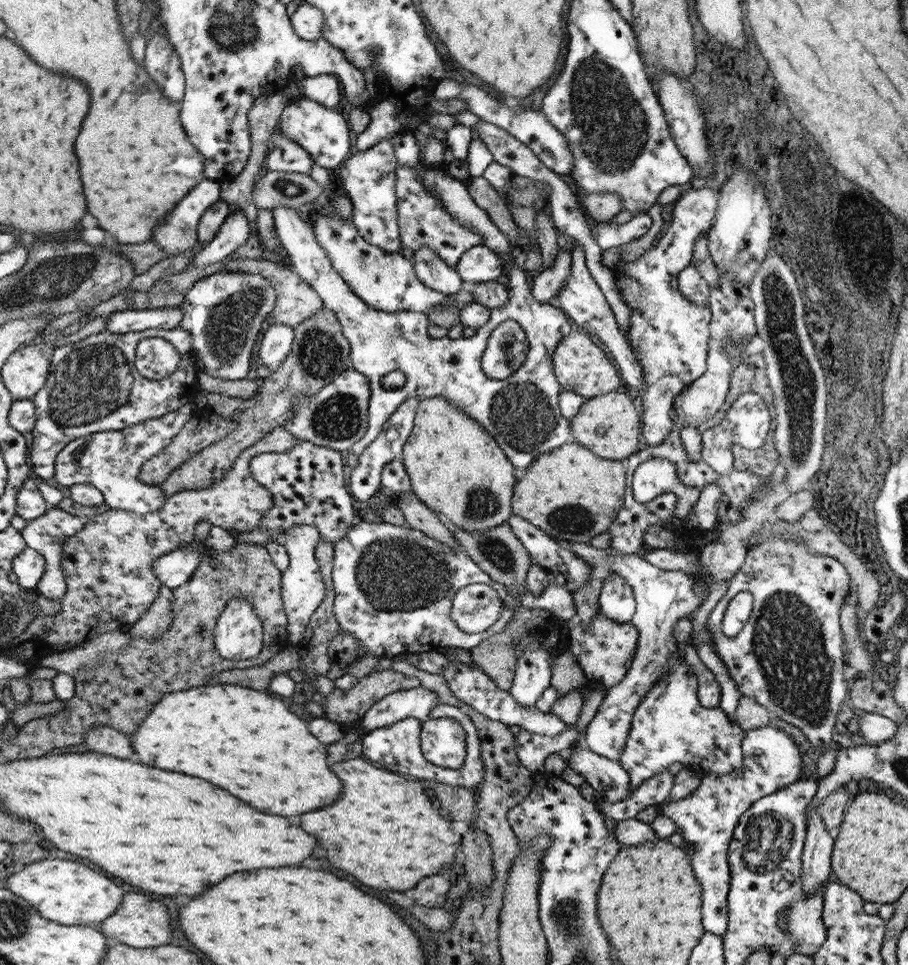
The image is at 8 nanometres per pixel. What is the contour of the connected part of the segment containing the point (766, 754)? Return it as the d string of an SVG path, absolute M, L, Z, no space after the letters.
M769 724L754 730L748 730L743 746L745 754L744 767L740 767L728 775L715 775L712 773L702 775L698 788L692 794L689 794L689 797L677 801L668 801L662 808L662 815L672 819L676 823L677 832L684 837L685 842L689 842L693 846L686 851L690 856L697 880L704 888L703 917L705 929L718 936L724 936L729 926L728 896L729 887L732 886L729 844L733 842L733 832L737 829L741 817L752 808L758 799L774 794L781 788L800 780L800 776L802 776L802 758L800 758L796 743L788 738L788 734L784 734L784 730L780 732L778 726Z

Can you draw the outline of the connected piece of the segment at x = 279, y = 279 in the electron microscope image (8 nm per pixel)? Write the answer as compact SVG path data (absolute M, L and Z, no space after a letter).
M241 259L240 261L229 260L222 272L237 271L257 271L262 276L269 278L270 282L274 284L277 291L277 302L274 305L272 316L272 322L274 323L284 323L294 329L303 320L316 315L318 311L324 310L325 303L321 296L318 296L318 293L306 281L302 281L298 274L284 268L281 263L269 262L264 259L258 261L247 259Z

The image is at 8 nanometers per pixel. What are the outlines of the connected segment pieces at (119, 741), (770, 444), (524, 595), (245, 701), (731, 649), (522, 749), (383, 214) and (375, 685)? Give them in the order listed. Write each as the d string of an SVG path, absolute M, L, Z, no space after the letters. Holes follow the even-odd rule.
M98 725L90 727L89 731L86 736L86 746L89 750L118 758L130 758L130 754L134 754L130 738L118 732L118 729Z
M770 436L760 448L752 450L739 444L732 445L733 469L746 471L756 476L768 478L779 464L779 454L775 447L775 440Z
M359 520L342 539L334 545L334 560L332 569L333 611L340 630L353 634L361 647L379 657L396 657L406 653L423 653L440 651L443 648L457 646L472 649L491 636L502 632L517 612L517 604L524 604L526 608L544 608L555 614L555 617L565 621L576 621L577 605L573 593L562 585L548 585L541 593L535 595L524 588L515 595L506 585L492 579L485 570L481 569L463 549L449 547L438 539L434 540L421 530L410 526L396 526L387 522L371 523ZM474 583L490 585L501 596L503 612L500 618L488 630L480 633L465 633L458 628L453 619L453 600L457 592Z
M234 684L200 686L166 696L166 700L150 712L150 720L134 732L132 740L142 764L202 776L202 780L214 780L214 784L230 788L234 796L250 800L254 808L262 808L262 812L274 812L278 816L296 816L318 810L332 804L332 800L338 800L342 792L342 782L326 764L326 748L310 734L308 726L290 712L282 700Z
M774 533L748 551L744 566L731 578L726 593L714 606L707 620L716 654L726 665L740 694L767 708L774 720L794 730L800 728L811 745L823 751L832 742L836 714L848 696L848 684L842 676L844 642L841 610L851 582L849 571L841 561L811 551L802 541L791 539L788 533L782 536ZM744 591L750 592L754 599L751 619L734 638L728 638L721 631L725 610L728 602L738 592Z
M570 724L558 736L542 736L522 728L521 734L516 737L521 764L532 773L540 772L544 760L550 754L566 753L570 745L580 736L581 732L578 730L575 725Z
M393 137L377 142L364 152L358 151L346 164L341 164L336 187L346 192L352 199L354 214L352 223L369 244L389 253L400 253L402 247L399 222L399 202L397 198L397 153L393 147Z
M392 669L373 671L369 676L362 678L350 690L337 687L326 696L325 717L341 725L351 725L361 720L366 712L376 702L387 695L417 688L420 680L392 671Z

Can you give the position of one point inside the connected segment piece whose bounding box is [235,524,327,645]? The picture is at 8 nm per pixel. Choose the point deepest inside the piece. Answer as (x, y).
(302, 587)

